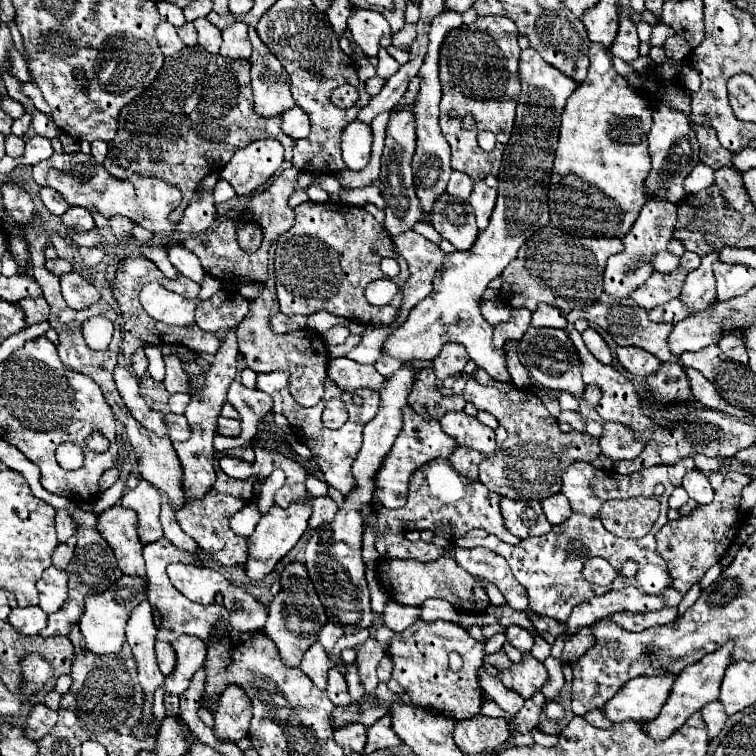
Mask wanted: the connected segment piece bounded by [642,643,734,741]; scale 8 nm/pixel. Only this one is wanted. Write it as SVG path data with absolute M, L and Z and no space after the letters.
M726 643L726 645L720 647L718 651L714 651L714 653L706 655L706 657L702 657L698 663L688 665L688 667L682 671L682 675L674 681L674 687L672 687L672 691L670 691L666 703L662 705L660 715L656 715L652 721L644 723L644 729L642 729L642 731L646 731L646 735L650 735L654 741L664 741L664 739L670 737L674 731L678 731L678 729L686 723L686 719L688 719L692 713L700 711L706 703L716 701L718 695L720 695L720 683L722 683L724 671L726 671L726 667L730 665L730 651L732 651L732 647L734 647L734 643Z

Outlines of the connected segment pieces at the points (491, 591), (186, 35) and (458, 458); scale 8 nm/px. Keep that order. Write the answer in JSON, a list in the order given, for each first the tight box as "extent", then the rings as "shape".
[{"extent":[480,579,506,605],"shape":[[[480,579],[480,583],[482,583],[484,591],[488,593],[488,599],[490,599],[492,605],[504,605],[504,603],[506,603],[504,597],[502,597],[502,593],[500,593],[500,589],[498,589],[494,583],[490,583],[490,581],[486,581],[486,579]]]},{"extent":[178,23,196,45],"shape":[[[184,23],[182,27],[178,27],[178,35],[184,41],[184,45],[196,45],[196,29],[192,23]]]},{"extent":[450,447,488,481],"shape":[[[456,447],[454,449],[454,455],[450,455],[450,463],[452,467],[466,479],[470,481],[476,481],[478,479],[478,463],[482,459],[486,459],[488,455],[482,455],[480,451],[474,451],[474,449],[468,449],[468,447]]]}]

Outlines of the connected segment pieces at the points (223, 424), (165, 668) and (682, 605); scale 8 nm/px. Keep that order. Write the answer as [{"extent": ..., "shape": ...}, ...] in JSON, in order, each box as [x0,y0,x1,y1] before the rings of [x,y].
[{"extent":[218,417,240,437],"shape":[[[220,417],[218,419],[218,435],[224,435],[224,437],[234,437],[240,433],[240,421],[236,419],[226,419],[226,417]]]},{"extent":[156,641,174,675],"shape":[[[156,641],[156,659],[158,659],[158,667],[164,675],[170,675],[170,671],[174,671],[174,651],[172,651],[172,645],[170,643],[164,643],[164,641]]]},{"extent":[678,585,700,615],"shape":[[[694,585],[694,587],[682,597],[682,601],[678,603],[678,615],[682,615],[682,611],[686,611],[688,607],[692,607],[692,605],[696,603],[698,595],[700,595],[700,585]]]}]

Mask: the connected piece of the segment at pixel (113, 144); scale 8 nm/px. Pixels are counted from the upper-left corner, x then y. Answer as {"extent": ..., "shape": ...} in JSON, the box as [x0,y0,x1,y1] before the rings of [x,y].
{"extent":[104,47,294,223],"shape":[[[184,47],[178,55],[166,57],[164,67],[158,73],[158,79],[138,95],[138,99],[130,101],[118,119],[116,137],[108,145],[108,155],[104,161],[106,171],[116,175],[116,179],[128,179],[138,173],[142,177],[160,177],[162,181],[178,187],[182,191],[182,203],[170,214],[170,221],[178,223],[188,201],[194,195],[196,185],[210,173],[220,173],[222,167],[230,161],[236,149],[250,145],[256,139],[278,139],[284,147],[286,161],[292,159],[294,139],[284,135],[280,129],[282,119],[270,117],[264,119],[254,113],[252,105],[252,89],[250,89],[250,63],[246,59],[226,59],[222,55],[208,55],[202,47]]]}

